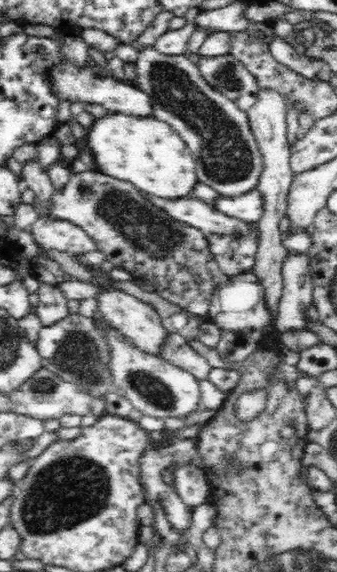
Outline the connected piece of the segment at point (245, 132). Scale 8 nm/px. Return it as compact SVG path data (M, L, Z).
M154 47L143 48L135 68L140 90L148 93L156 118L170 123L187 142L195 158L198 180L220 194L242 194L258 184L262 157L247 112L203 77L196 58L190 55L165 55Z

